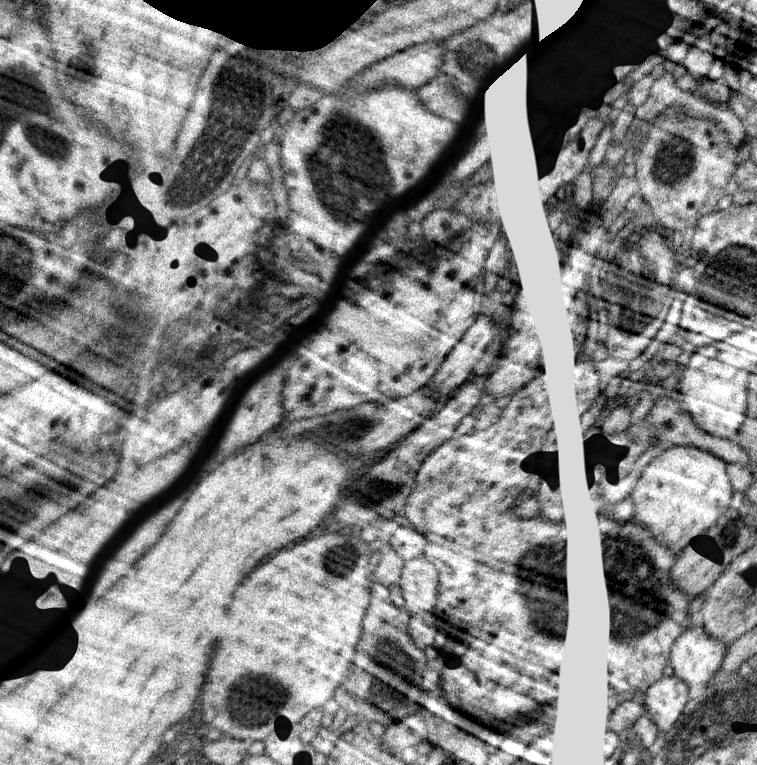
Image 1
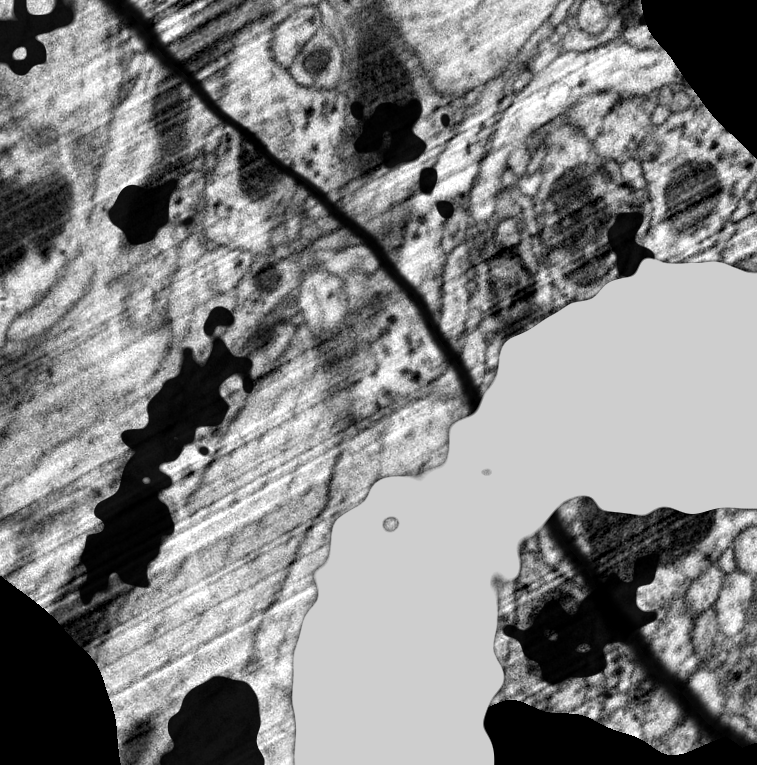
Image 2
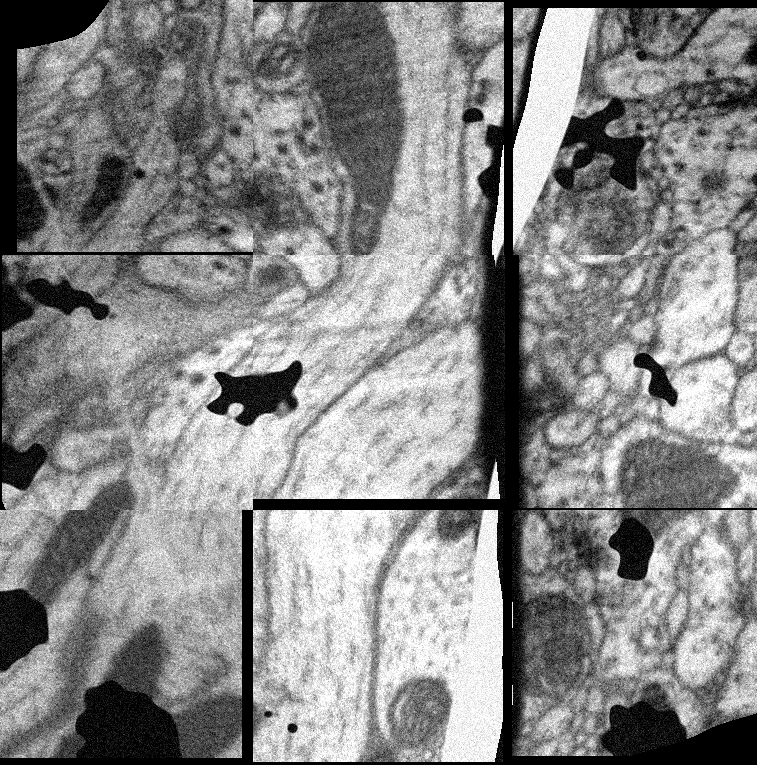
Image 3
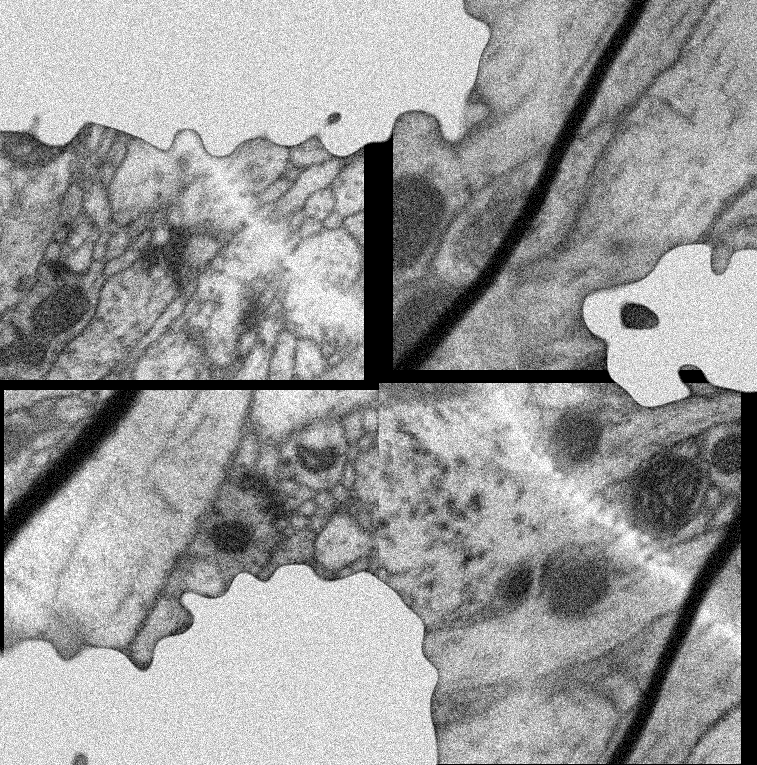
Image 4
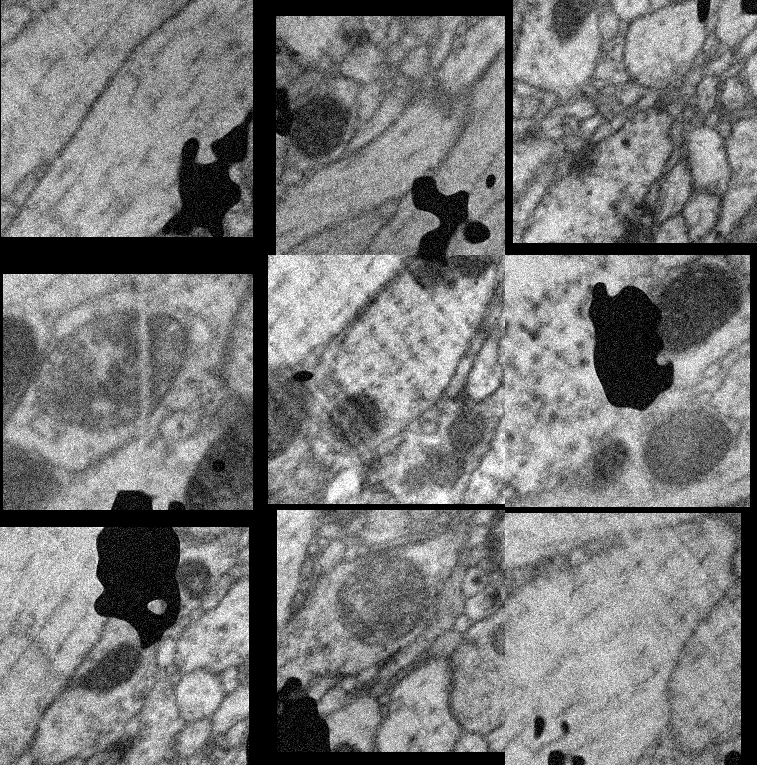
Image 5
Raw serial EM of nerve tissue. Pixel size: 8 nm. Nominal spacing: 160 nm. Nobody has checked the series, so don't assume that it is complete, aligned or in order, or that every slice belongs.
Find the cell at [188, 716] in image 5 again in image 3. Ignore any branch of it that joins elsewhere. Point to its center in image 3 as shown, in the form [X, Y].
[614, 36]

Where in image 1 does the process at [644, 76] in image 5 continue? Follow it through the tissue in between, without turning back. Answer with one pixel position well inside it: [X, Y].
[687, 491]

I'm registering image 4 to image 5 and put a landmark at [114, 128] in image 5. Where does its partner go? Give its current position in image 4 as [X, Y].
[726, 33]

